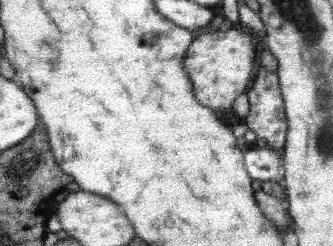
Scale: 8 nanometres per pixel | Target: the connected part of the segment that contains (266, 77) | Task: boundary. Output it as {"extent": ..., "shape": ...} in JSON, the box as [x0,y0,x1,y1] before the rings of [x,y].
{"extent":[243,68,286,151],"shape":[[[259,68],[255,82],[247,91],[248,114],[243,123],[259,139],[265,139],[269,148],[282,151],[286,141],[286,112],[277,74]]]}

